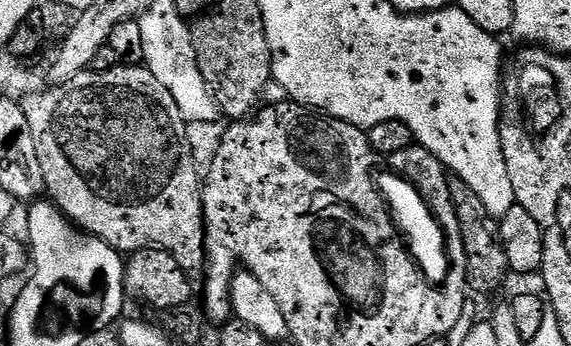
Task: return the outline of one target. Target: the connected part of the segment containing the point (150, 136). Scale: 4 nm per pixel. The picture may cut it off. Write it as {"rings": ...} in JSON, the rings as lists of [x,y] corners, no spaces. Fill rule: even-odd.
{"rings":[[[116,65],[110,71],[100,73],[83,72],[72,76],[72,80],[51,85],[39,93],[30,95],[21,101],[24,116],[28,116],[28,124],[32,127],[32,140],[36,140],[36,156],[40,160],[40,172],[44,172],[45,193],[49,195],[55,206],[78,227],[86,233],[104,240],[112,249],[129,256],[138,250],[163,250],[171,254],[184,268],[188,275],[197,275],[206,264],[206,225],[202,219],[202,188],[200,170],[194,163],[194,154],[190,151],[190,142],[186,139],[188,126],[183,122],[177,110],[176,100],[168,88],[164,88],[156,80],[152,72],[145,65],[127,66]]]}

